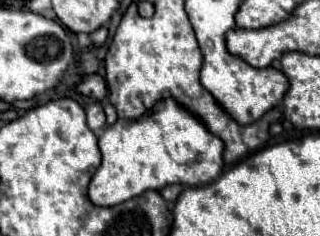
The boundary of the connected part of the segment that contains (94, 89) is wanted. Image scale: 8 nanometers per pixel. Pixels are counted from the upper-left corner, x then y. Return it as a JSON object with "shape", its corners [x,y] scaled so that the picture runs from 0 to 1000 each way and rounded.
{"shape":[[[281,318],[263,343],[244,352],[244,386],[288,411],[294,428],[325,428],[338,386],[331,386],[331,343],[313,318]]]}

